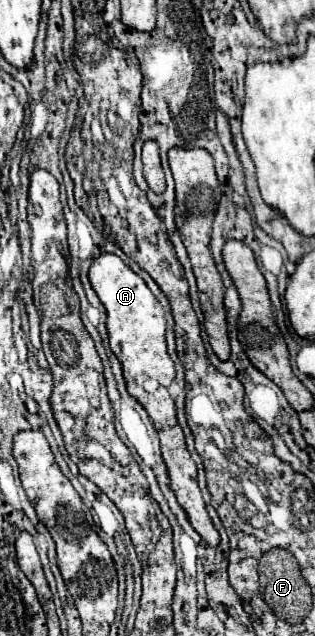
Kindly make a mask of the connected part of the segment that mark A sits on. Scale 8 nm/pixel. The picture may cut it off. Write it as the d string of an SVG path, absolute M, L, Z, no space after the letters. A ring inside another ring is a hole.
M101 254L99 258L93 260L89 268L89 282L107 310L109 344L111 344L111 352L117 356L117 360L123 366L127 392L145 408L159 434L161 456L167 466L171 490L175 492L179 506L185 510L191 526L201 534L201 538L209 546L217 546L219 532L215 530L207 514L205 502L201 498L201 490L197 486L197 466L185 448L185 436L175 418L175 404L167 392L169 384L175 378L175 364L169 358L165 348L163 308L147 288L147 284L115 254Z

